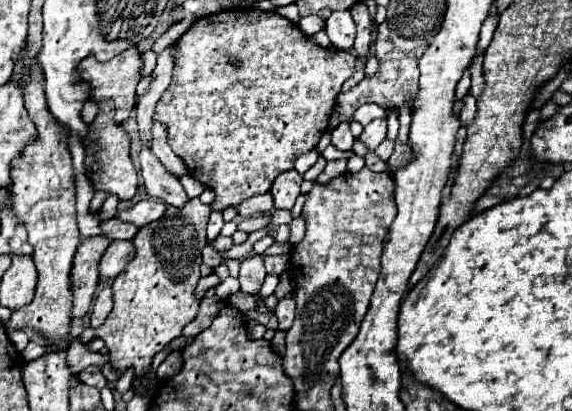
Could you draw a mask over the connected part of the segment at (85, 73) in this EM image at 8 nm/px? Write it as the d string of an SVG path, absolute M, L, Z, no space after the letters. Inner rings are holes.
M131 47L125 53L105 61L105 63L101 63L93 55L89 55L79 63L79 75L81 75L83 81L91 83L91 97L95 101L105 101L105 99L113 97L113 101L115 101L115 121L123 123L135 107L135 97L137 97L135 87L141 79L141 53L139 53L137 47Z

